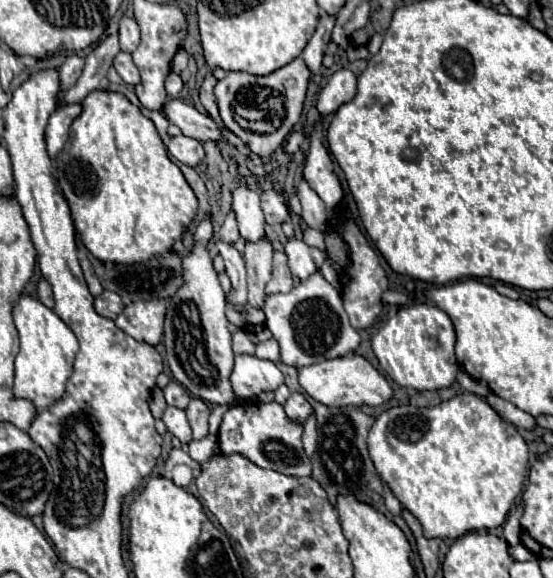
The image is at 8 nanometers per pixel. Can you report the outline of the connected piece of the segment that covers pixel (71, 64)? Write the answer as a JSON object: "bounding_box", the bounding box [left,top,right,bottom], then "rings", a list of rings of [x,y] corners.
{"bounding_box":[59,56,85,94],"rings":[[[67,56],[67,60],[59,68],[59,74],[61,74],[59,94],[61,94],[61,90],[71,88],[79,80],[79,76],[83,72],[83,66],[85,66],[85,58],[81,58],[81,56]]]}

